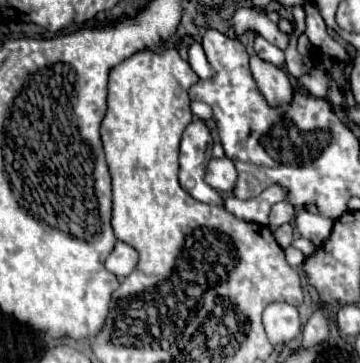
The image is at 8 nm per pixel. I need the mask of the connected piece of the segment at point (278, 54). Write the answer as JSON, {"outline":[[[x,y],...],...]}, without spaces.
{"outline":[[[257,34],[255,36],[255,52],[257,52],[257,56],[261,56],[263,60],[267,60],[267,62],[271,62],[271,64],[275,64],[275,66],[283,66],[283,62],[285,62],[285,56],[283,56],[283,50],[279,50],[275,44],[271,44],[271,42],[267,42],[261,34]]]}

